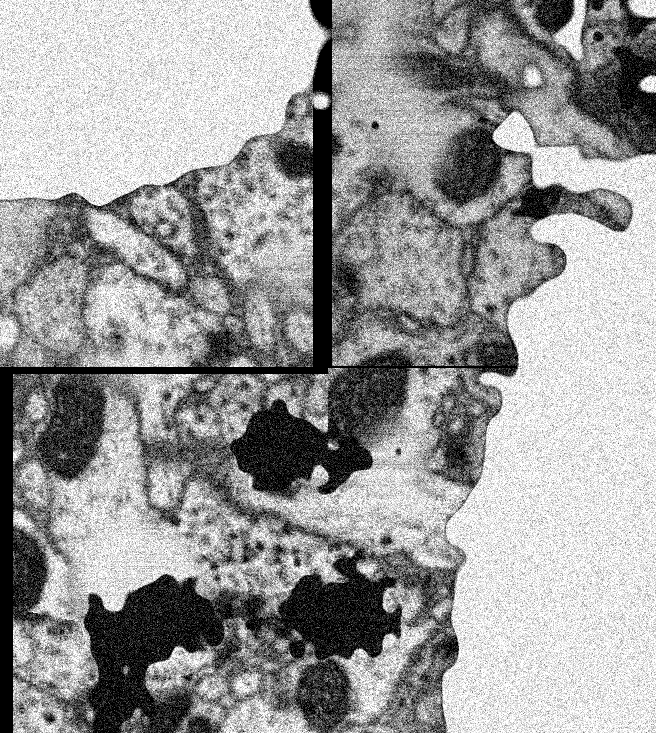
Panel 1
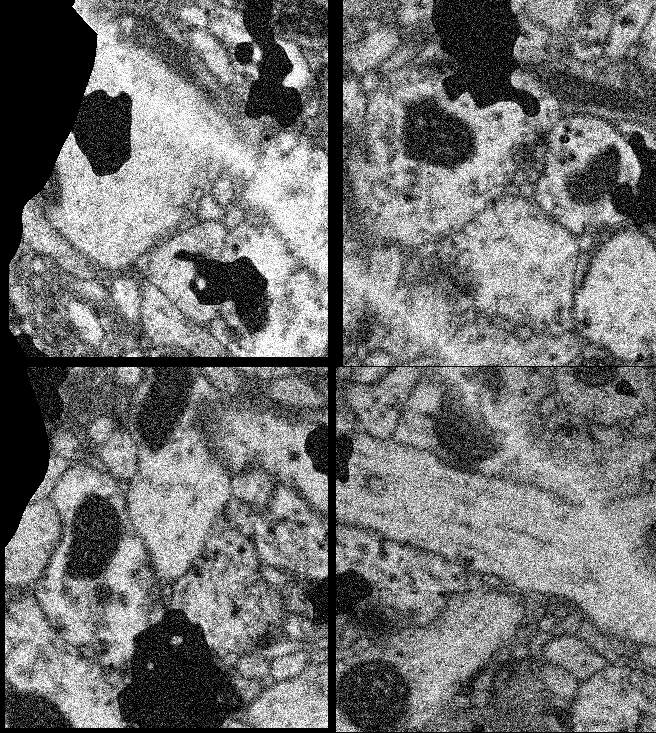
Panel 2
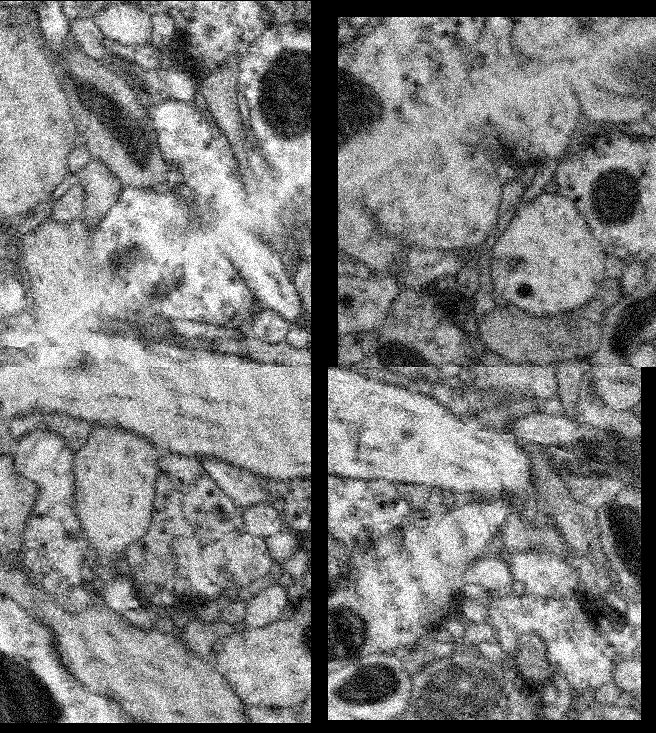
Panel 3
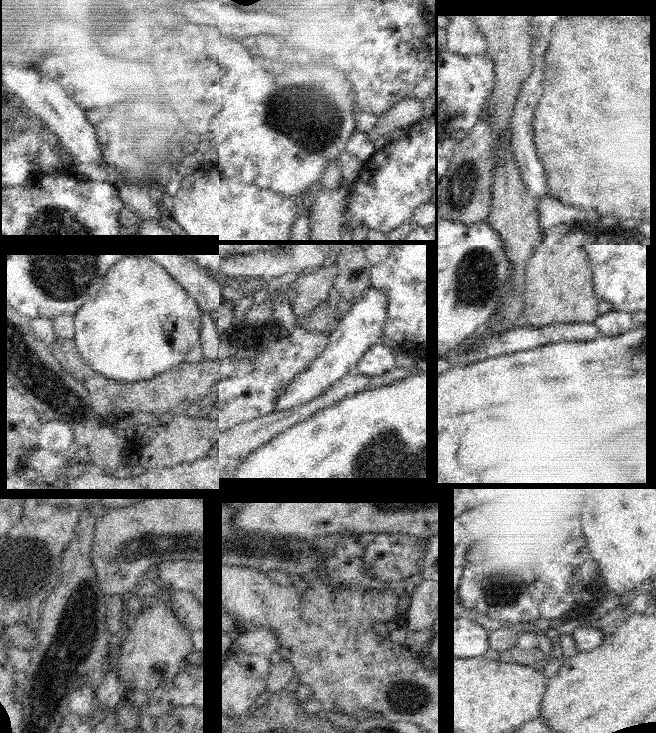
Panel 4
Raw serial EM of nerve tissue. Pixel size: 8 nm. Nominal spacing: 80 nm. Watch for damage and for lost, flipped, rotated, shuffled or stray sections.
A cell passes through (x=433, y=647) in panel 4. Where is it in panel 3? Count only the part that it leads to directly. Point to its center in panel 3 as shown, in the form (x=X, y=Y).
(x=264, y=609)

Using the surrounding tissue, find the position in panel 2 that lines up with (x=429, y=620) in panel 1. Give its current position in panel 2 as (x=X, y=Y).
(x=517, y=641)

